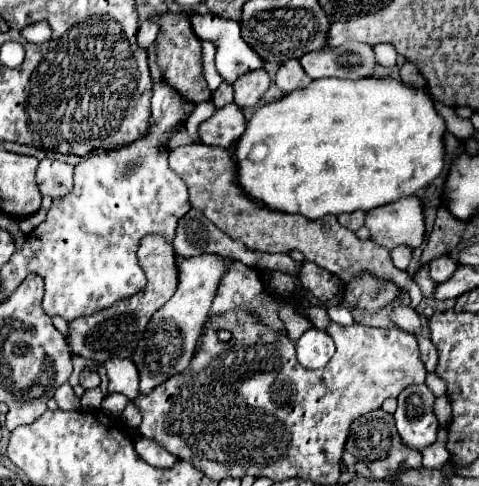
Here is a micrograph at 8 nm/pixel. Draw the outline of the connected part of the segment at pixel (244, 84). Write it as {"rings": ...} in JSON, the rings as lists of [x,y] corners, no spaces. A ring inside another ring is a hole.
{"rings":[[[264,69],[248,71],[234,81],[234,103],[238,107],[256,107],[270,87],[270,77]]]}

